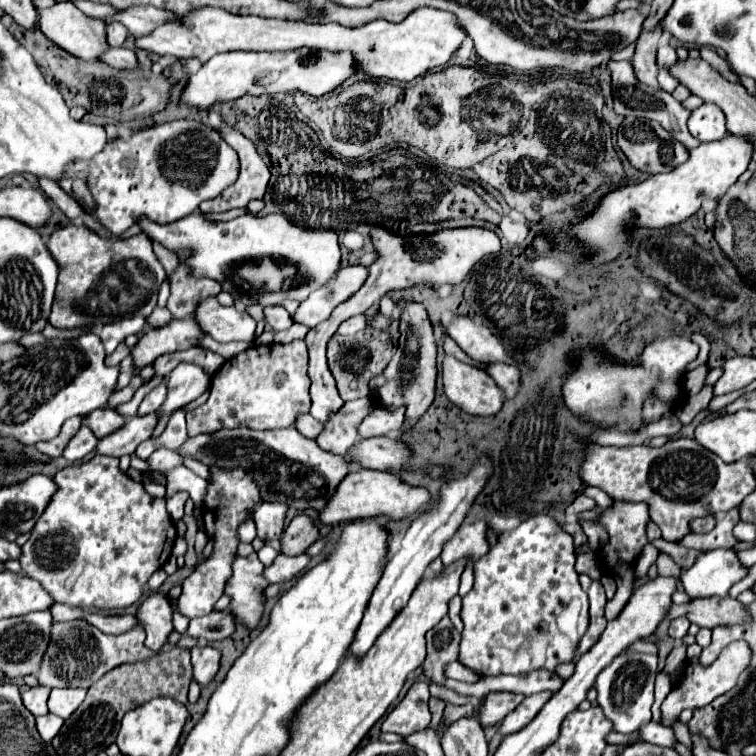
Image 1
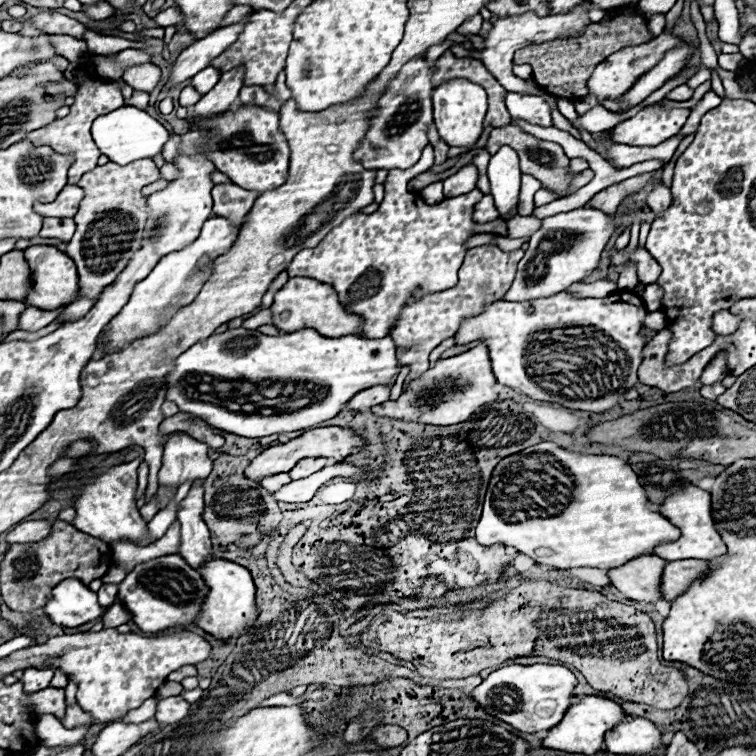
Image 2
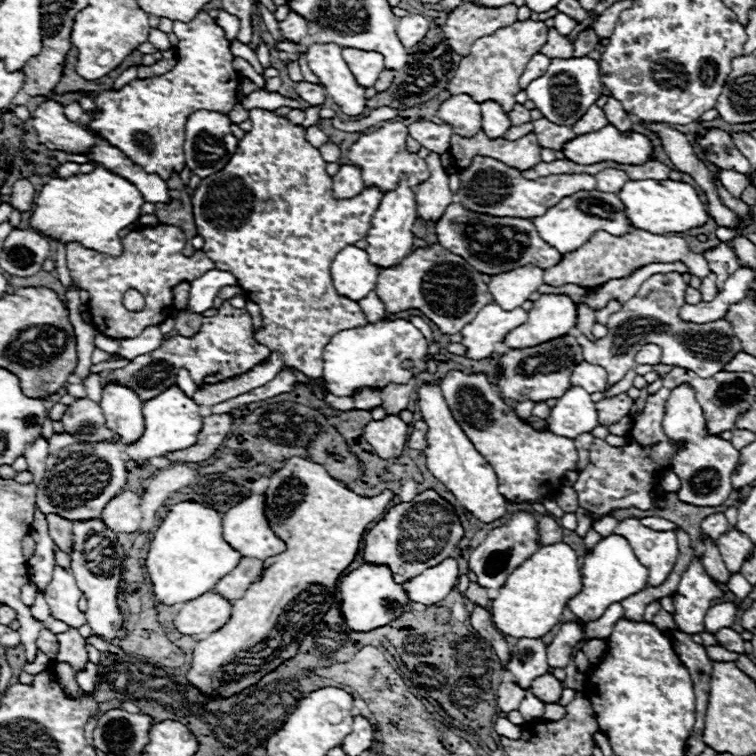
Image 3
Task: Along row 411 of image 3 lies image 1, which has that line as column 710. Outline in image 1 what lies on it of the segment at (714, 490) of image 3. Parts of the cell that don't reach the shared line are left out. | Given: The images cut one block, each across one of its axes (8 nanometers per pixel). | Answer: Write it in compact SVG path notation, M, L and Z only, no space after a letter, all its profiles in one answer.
M738 640L738 642L732 642L728 644L720 656L716 658L716 662L712 662L710 666L702 668L698 664L698 660L690 660L688 666L686 666L686 672L684 676L680 678L680 682L670 690L670 694L666 696L666 700L662 702L660 706L660 712L662 712L662 718L660 718L660 724L662 726L670 726L676 716L684 710L684 708L700 708L704 704L710 704L714 698L718 698L720 694L726 694L728 690L732 690L738 682L738 676L750 666L750 660L752 660L752 650L750 646L744 642L744 640Z

